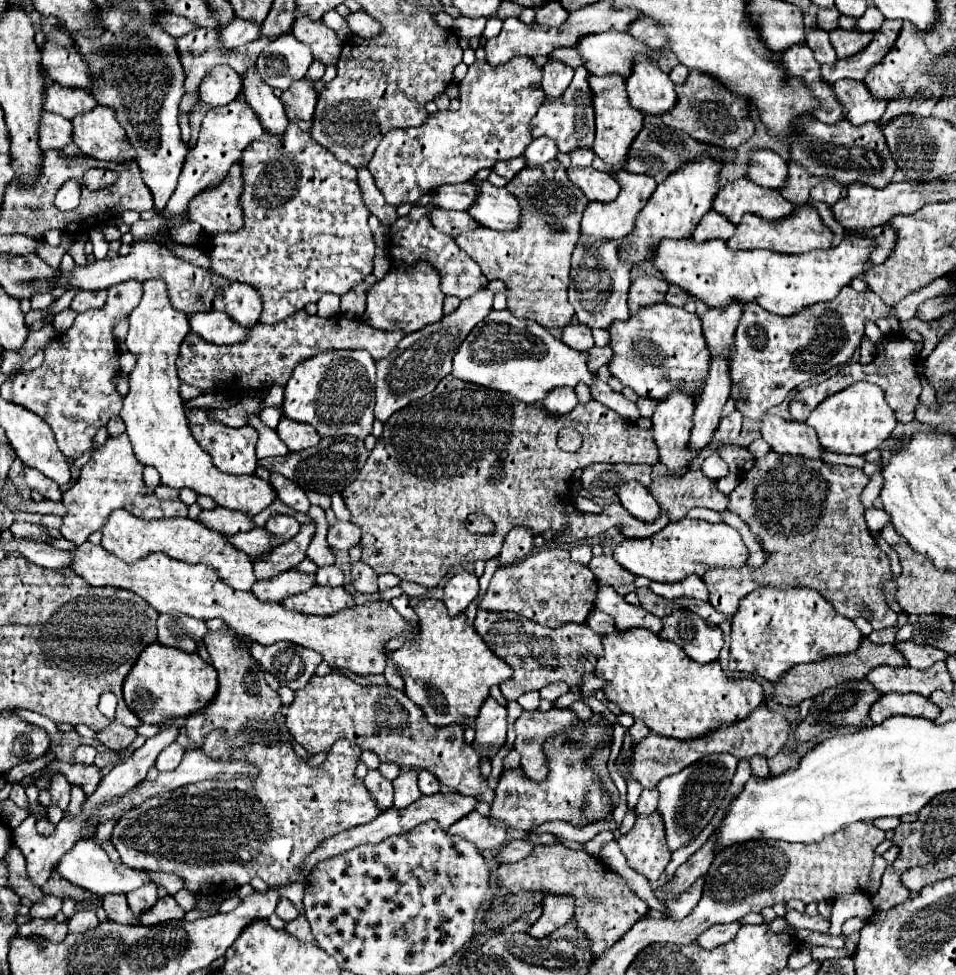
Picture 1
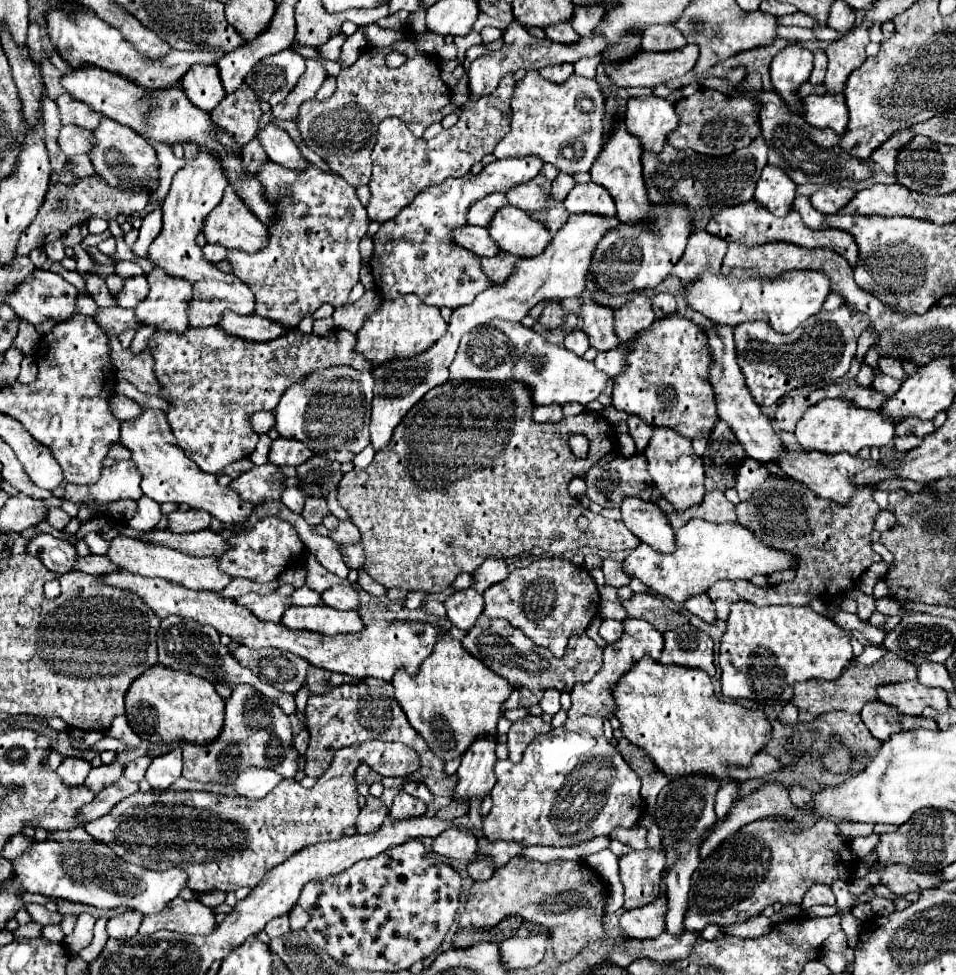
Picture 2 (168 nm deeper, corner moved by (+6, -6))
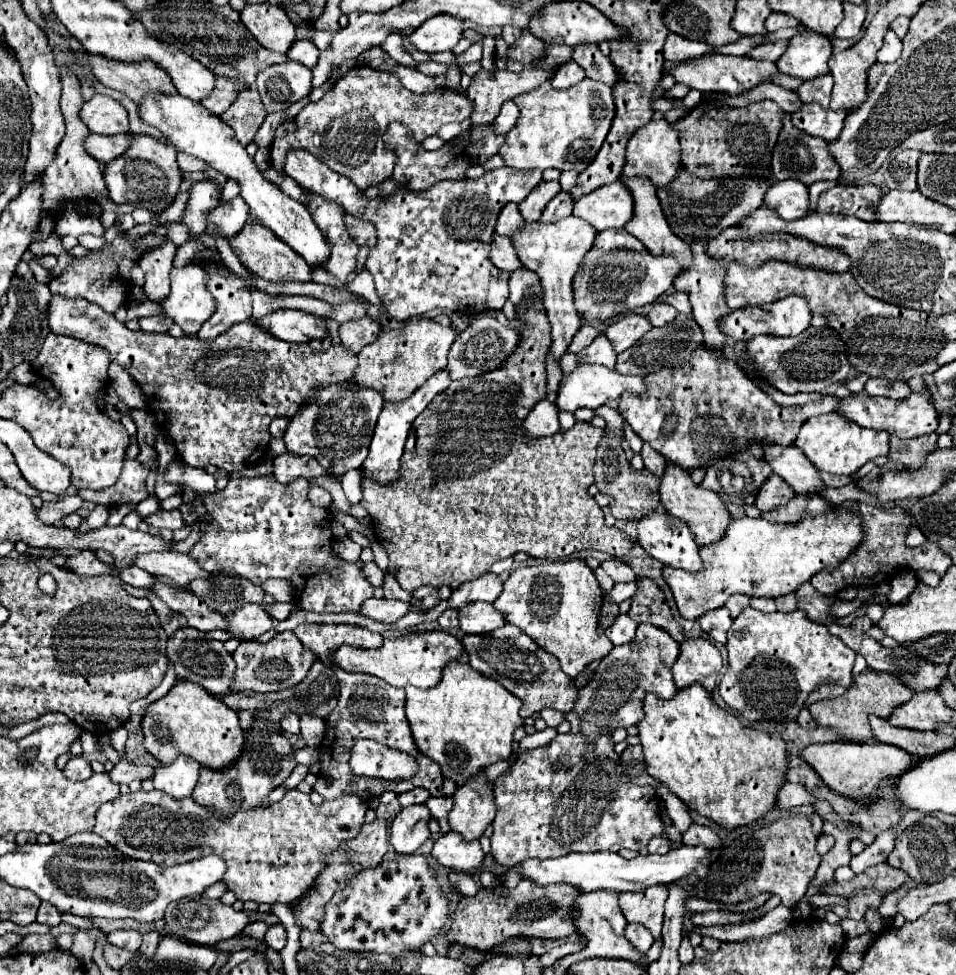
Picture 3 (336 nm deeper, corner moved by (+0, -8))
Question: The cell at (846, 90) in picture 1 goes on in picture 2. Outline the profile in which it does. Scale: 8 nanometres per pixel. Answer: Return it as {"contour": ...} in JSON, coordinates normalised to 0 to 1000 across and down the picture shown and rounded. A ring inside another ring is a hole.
{"contour":[[[882,95],[846,97],[840,104],[840,122],[853,130],[867,130],[882,138],[888,126],[888,110]]]}

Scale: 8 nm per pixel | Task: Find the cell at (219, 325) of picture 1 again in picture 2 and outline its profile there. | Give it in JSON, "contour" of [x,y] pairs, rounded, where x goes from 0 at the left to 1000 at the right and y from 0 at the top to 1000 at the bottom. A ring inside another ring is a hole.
{"contour":[[[233,321],[229,335],[235,342],[256,350],[283,350],[298,342],[296,333],[283,333],[283,329],[275,329],[271,323],[250,325],[246,321]]]}

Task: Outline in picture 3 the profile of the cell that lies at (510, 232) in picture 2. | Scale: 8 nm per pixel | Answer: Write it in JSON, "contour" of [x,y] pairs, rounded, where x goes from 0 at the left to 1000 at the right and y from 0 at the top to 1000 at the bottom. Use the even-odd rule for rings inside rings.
{"contour":[[[595,221],[583,229],[551,229],[541,241],[537,241],[537,249],[541,255],[541,262],[545,266],[545,270],[560,278],[566,286],[570,305],[570,319],[574,325],[574,331],[578,335],[576,344],[578,344],[578,352],[576,352],[576,364],[578,368],[585,372],[587,366],[593,362],[593,356],[597,352],[597,348],[601,346],[604,337],[608,335],[608,327],[599,315],[599,296],[597,296],[597,288],[599,282],[604,280],[608,266],[612,264],[612,259],[620,253],[624,237],[612,229],[610,225],[604,225],[601,221]]]}

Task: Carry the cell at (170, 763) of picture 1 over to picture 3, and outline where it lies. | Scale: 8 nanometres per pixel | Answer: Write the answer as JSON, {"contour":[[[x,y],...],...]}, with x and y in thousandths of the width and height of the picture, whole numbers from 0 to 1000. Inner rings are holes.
{"contour":[[[189,774],[177,787],[173,787],[173,785],[164,787],[160,805],[162,805],[162,809],[171,811],[173,815],[177,815],[181,819],[200,817],[202,807],[206,805],[206,799],[208,799],[208,789],[210,789],[210,785],[204,778]]]}

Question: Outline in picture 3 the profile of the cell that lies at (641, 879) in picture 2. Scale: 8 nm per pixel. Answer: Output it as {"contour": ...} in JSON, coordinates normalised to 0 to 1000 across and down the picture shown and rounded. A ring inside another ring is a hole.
{"contour":[[[694,908],[677,910],[668,916],[652,916],[647,918],[647,928],[658,947],[668,947],[681,955],[685,963],[691,963],[694,936],[696,936],[698,912]]]}

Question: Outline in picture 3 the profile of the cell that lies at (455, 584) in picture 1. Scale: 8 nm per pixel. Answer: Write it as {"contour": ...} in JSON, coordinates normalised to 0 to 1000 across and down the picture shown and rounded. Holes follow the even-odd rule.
{"contour":[[[491,618],[480,625],[480,643],[484,649],[514,649],[530,639],[528,631],[514,618]]]}

